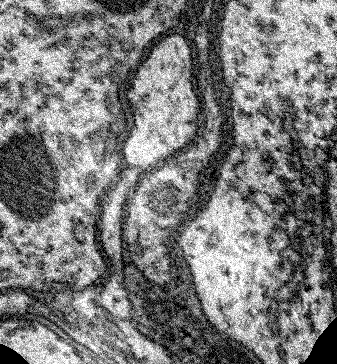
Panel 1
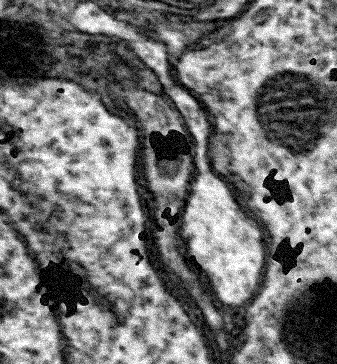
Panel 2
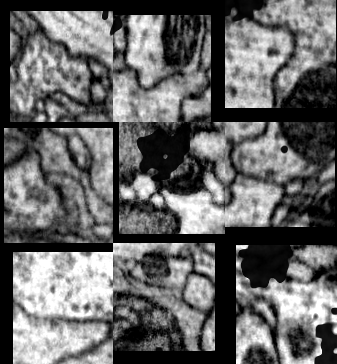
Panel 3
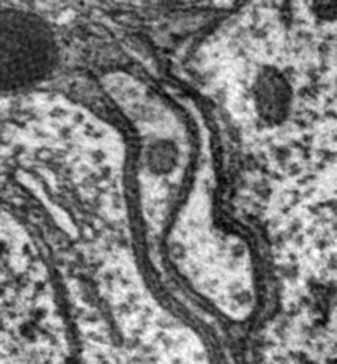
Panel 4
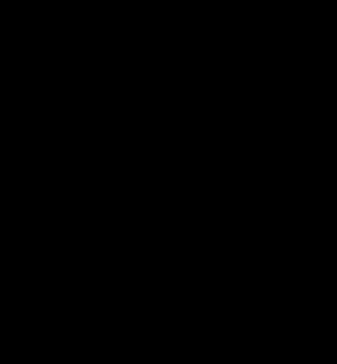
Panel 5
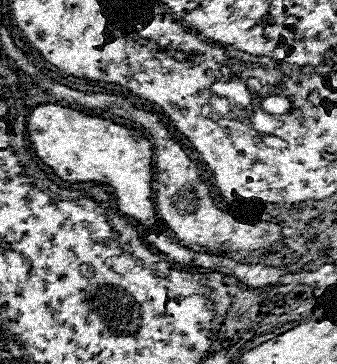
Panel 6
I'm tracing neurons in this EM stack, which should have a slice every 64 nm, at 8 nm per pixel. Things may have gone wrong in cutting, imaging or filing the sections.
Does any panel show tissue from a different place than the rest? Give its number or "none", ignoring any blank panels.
3

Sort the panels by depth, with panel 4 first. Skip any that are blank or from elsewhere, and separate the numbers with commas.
4, 6, 1, 2

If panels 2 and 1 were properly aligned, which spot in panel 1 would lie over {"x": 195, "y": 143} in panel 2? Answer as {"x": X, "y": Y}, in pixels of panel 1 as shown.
{"x": 123, "y": 197}

